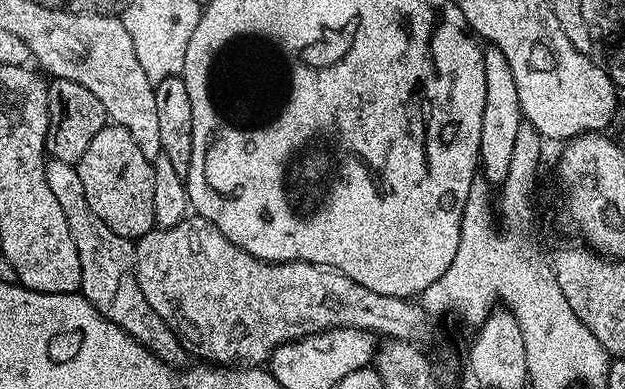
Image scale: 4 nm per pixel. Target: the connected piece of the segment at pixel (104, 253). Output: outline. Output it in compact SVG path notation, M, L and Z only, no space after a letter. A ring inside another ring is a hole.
M47 160L46 178L48 187L52 187L52 195L56 195L56 203L60 203L60 211L64 211L64 219L68 219L68 231L72 231L76 255L80 255L82 296L92 303L92 307L96 307L96 311L100 311L100 315L104 315L104 319L116 323L116 327L132 335L132 339L155 353L164 364L185 366L188 354L178 334L168 328L152 307L148 307L148 299L144 299L144 291L140 291L134 270L135 242L124 235L116 235L116 231L112 231L104 219L97 217L92 207L88 207L77 165Z

